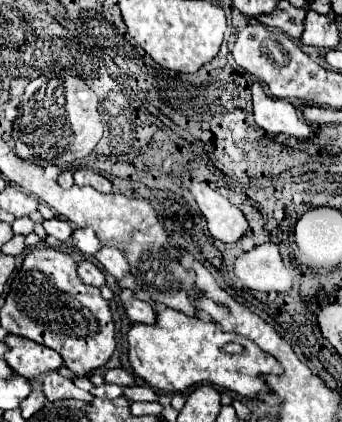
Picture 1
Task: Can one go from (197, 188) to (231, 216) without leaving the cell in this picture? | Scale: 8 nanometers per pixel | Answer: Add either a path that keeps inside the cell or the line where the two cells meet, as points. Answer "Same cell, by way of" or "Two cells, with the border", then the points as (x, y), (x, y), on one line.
Same cell, by way of (212, 205)

